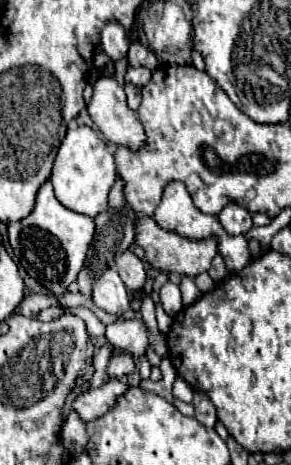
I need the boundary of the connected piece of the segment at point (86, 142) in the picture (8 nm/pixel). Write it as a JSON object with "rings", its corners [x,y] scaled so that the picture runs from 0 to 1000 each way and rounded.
{"rings":[[[241,271],[227,297],[206,310],[192,331],[172,391],[186,400],[186,417],[234,452],[296,460],[323,469],[330,460],[371,447],[371,417],[399,387],[399,353],[392,331],[364,318],[357,301],[330,288],[330,280],[302,271]]]}

